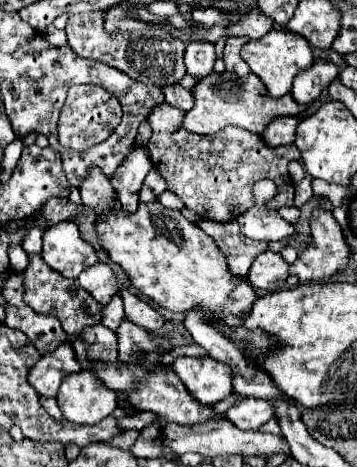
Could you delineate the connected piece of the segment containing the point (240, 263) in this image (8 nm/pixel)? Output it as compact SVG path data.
M201 220L199 226L209 236L215 238L217 246L221 248L221 252L227 258L229 270L235 276L245 278L245 274L249 272L249 266L255 260L255 256L267 250L267 242L255 242L251 238L249 240L243 238L243 234L239 234L237 222L211 222L211 220Z

